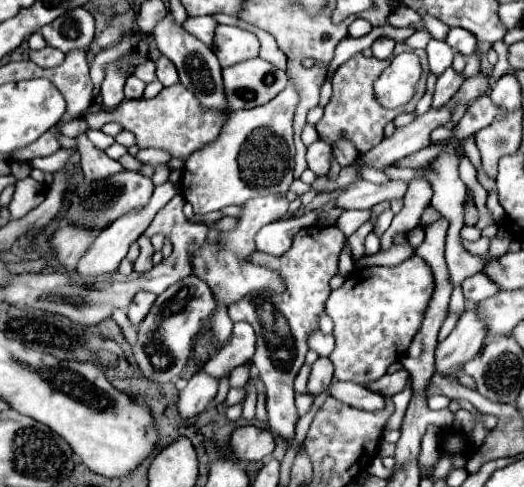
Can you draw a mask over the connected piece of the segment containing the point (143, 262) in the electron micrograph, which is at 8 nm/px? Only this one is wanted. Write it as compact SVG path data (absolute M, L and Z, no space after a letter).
M141 235L137 241L139 241L139 245L141 245L141 253L139 253L139 257L137 257L135 265L133 265L133 271L135 271L135 273L151 271L151 267L153 267L153 245L151 245L151 241L149 241L145 235Z

